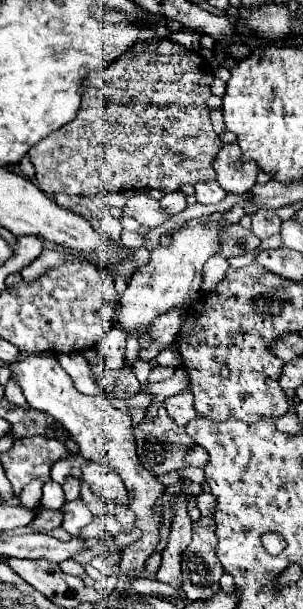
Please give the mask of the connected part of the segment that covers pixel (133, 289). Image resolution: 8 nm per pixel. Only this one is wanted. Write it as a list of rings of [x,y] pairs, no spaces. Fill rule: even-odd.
[[[206,216],[188,220],[188,228],[172,236],[170,248],[164,246],[154,248],[150,252],[150,262],[132,274],[128,288],[120,294],[120,312],[118,312],[118,324],[128,336],[136,332],[150,332],[150,326],[158,316],[174,308],[186,308],[198,302],[202,268],[206,260],[218,252],[218,232],[220,232],[220,228],[206,228],[204,222],[208,222]]]

